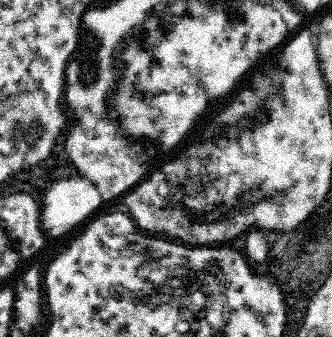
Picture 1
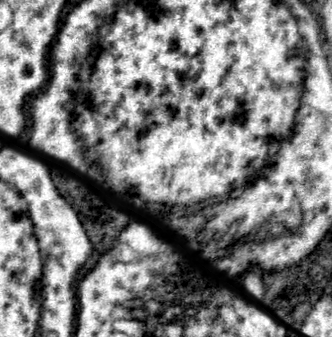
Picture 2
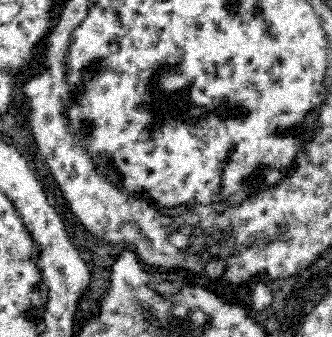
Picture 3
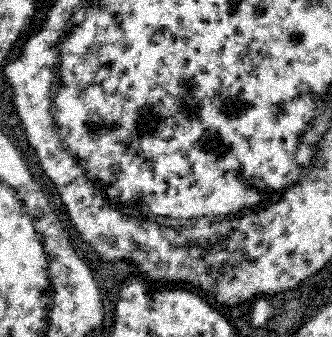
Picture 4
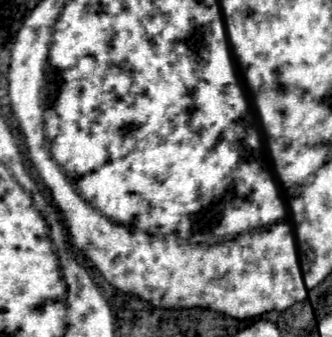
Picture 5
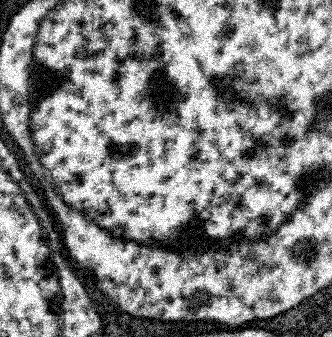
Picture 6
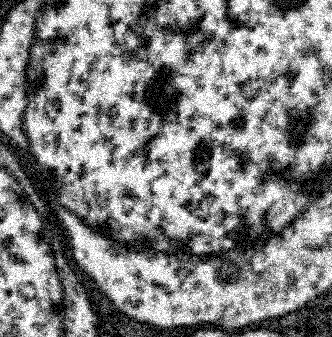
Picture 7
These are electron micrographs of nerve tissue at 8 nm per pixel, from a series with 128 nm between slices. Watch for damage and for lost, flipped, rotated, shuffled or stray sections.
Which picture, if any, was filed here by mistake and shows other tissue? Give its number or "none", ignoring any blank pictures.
none

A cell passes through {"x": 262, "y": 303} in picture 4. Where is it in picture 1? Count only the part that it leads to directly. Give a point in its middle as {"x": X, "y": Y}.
{"x": 258, "y": 249}

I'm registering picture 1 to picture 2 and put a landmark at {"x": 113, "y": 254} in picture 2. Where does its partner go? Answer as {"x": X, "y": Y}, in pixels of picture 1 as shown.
{"x": 90, "y": 255}

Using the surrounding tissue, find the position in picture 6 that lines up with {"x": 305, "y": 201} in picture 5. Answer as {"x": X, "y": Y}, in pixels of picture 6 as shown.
{"x": 320, "y": 196}

